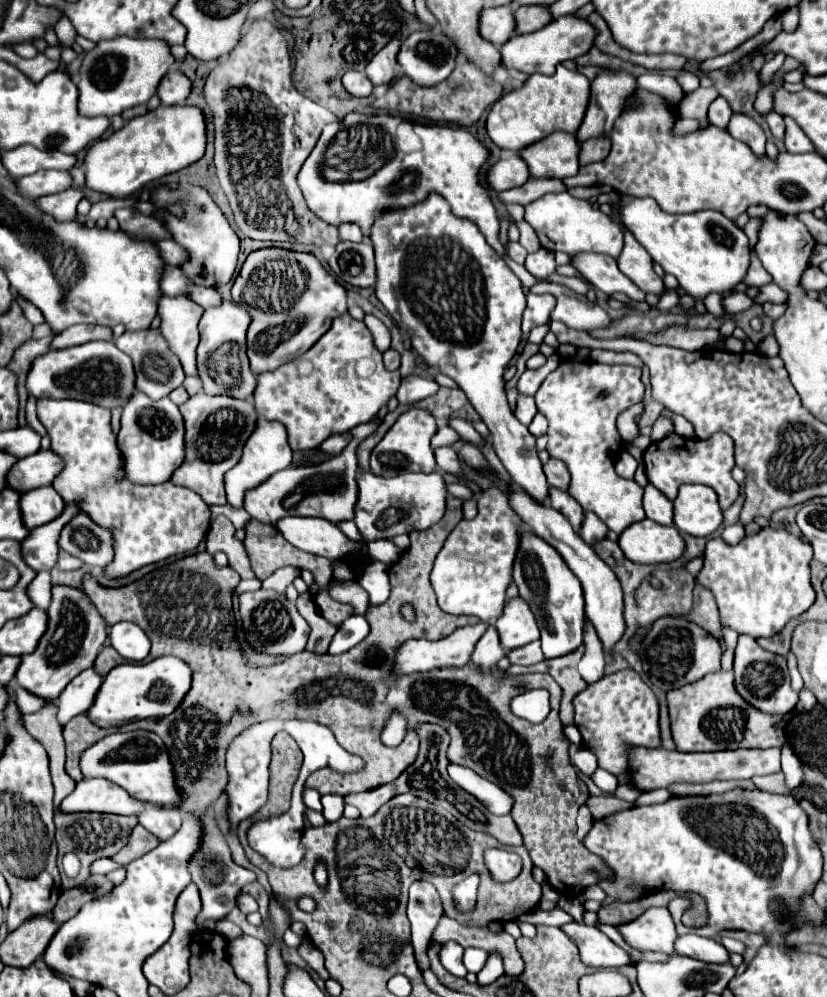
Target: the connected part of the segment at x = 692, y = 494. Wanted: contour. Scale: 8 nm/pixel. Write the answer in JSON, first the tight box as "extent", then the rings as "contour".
{"extent":[673,484,723,536],"contour":[[[683,484],[673,500],[673,524],[691,536],[709,536],[723,522],[715,492],[703,484]]]}

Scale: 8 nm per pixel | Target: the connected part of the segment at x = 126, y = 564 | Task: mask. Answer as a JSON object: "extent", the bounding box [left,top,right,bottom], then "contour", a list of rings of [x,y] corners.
{"extent":[37,400,211,578],"contour":[[[37,400],[37,416],[51,436],[51,450],[65,460],[65,470],[53,482],[55,490],[67,504],[75,504],[79,512],[113,532],[115,556],[105,568],[105,578],[127,578],[147,564],[193,552],[205,540],[211,510],[197,492],[173,482],[139,486],[125,480],[107,408],[79,400]]]}

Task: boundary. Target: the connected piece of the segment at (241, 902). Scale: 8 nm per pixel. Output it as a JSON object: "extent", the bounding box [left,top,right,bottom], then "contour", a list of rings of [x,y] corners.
{"extent":[237,894,257,914],"contour":[[[241,894],[241,896],[237,898],[237,906],[239,906],[239,910],[241,910],[243,914],[257,912],[257,902],[255,902],[255,898],[251,898],[249,894]]]}

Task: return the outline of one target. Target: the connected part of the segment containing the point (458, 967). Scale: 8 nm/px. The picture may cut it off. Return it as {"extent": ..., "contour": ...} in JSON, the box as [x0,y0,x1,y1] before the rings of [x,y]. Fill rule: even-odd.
{"extent":[439,942,467,978],"contour":[[[447,942],[441,946],[441,952],[439,952],[439,960],[443,964],[443,968],[447,972],[451,972],[453,976],[459,976],[463,978],[467,974],[465,966],[463,966],[463,946],[457,944],[457,942]]]}

